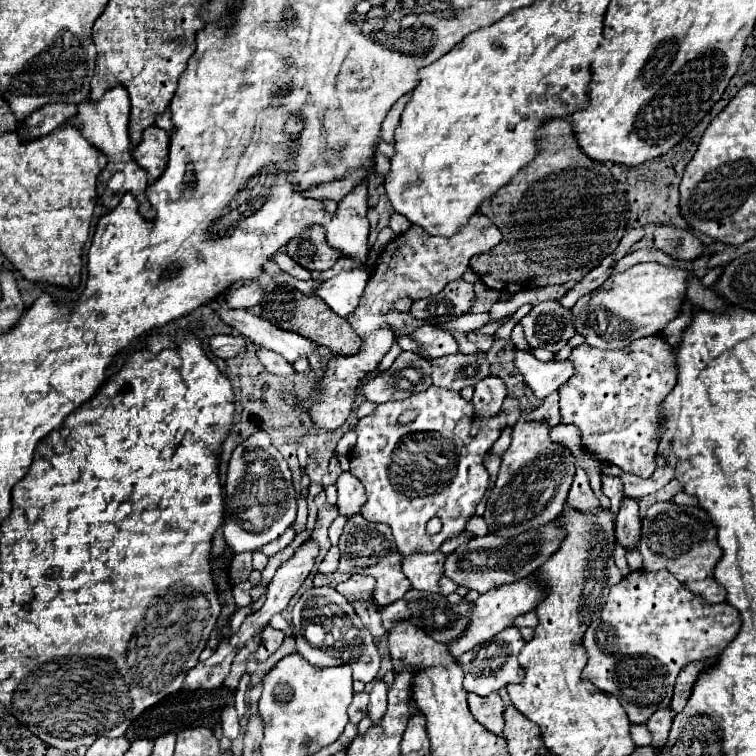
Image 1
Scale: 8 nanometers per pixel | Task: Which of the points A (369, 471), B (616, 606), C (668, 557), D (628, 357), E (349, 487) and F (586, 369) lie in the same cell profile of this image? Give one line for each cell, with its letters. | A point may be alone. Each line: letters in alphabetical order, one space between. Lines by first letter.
A
B
C
D F
E

